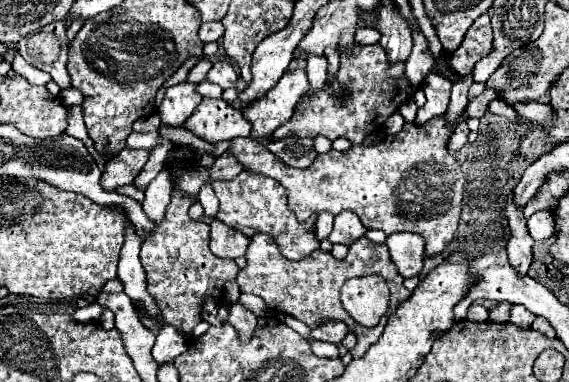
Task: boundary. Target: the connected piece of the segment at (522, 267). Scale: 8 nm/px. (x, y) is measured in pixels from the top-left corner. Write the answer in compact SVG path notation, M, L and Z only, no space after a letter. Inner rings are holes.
M512 194L508 196L506 214L508 214L508 222L510 222L510 232L512 232L512 238L508 242L508 258L520 274L526 274L532 264L532 258L534 258L534 254L532 254L534 240L528 234L526 218L524 218L522 210L516 210L516 206L512 206Z

